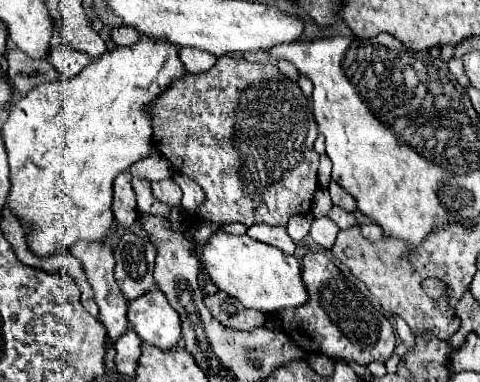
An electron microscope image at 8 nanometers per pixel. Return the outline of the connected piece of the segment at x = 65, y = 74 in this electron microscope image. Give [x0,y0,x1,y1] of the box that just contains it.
[48,44,90,80]

